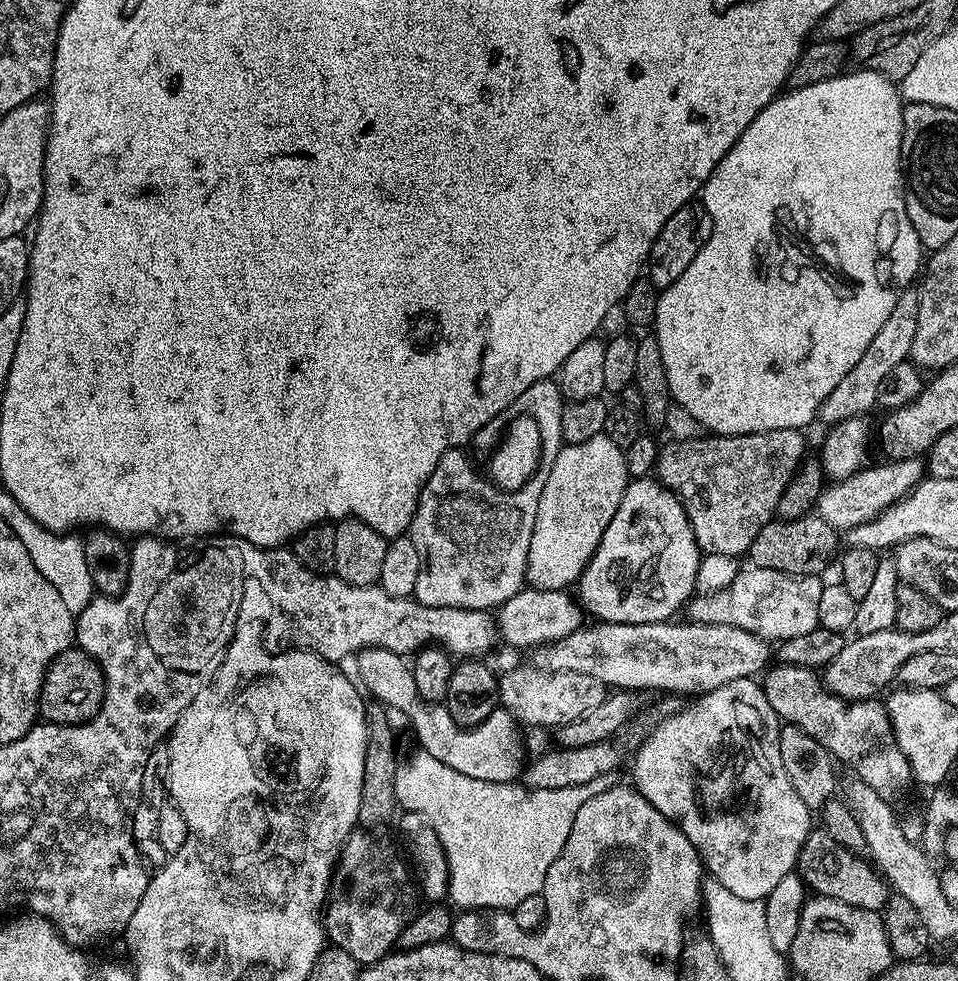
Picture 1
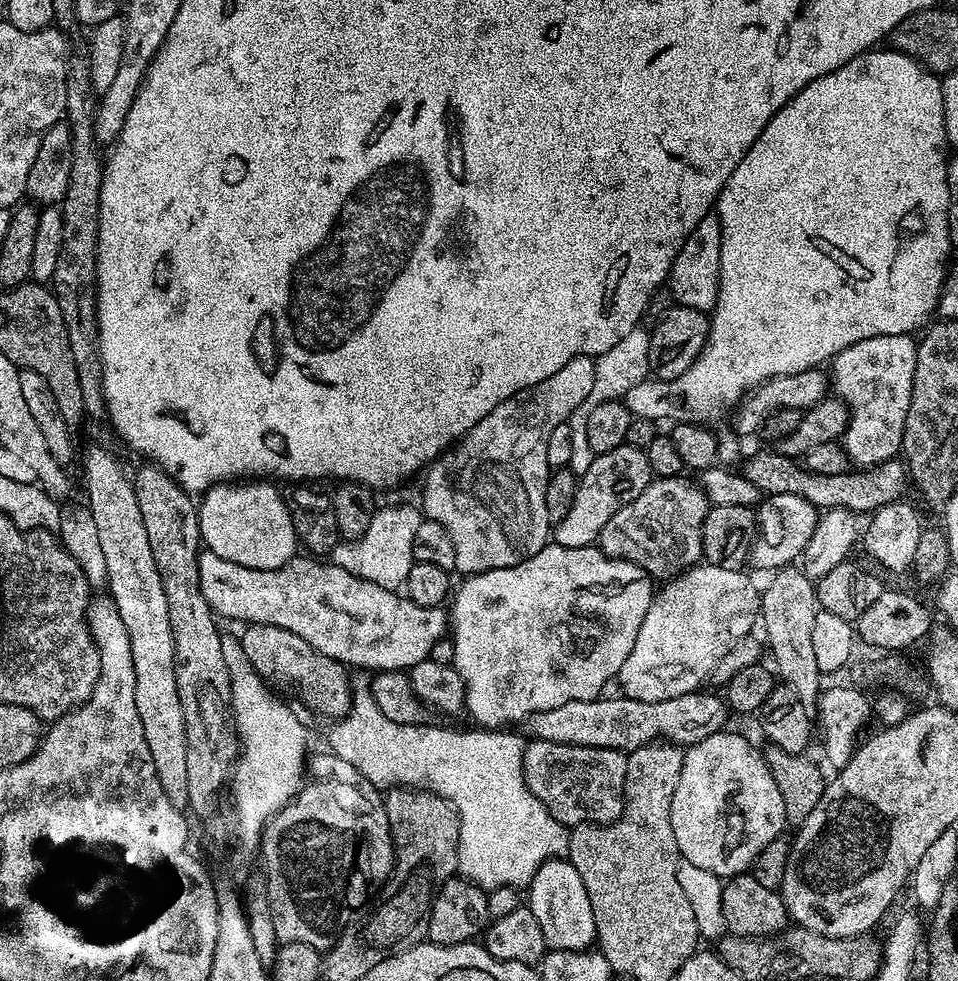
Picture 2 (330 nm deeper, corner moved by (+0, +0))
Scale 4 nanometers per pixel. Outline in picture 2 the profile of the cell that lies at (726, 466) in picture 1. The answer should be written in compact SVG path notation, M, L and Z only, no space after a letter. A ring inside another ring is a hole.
M683 475L653 479L600 531L598 547L609 558L635 561L649 577L671 578L699 563L704 555L702 530L710 501L699 487L684 480Z

